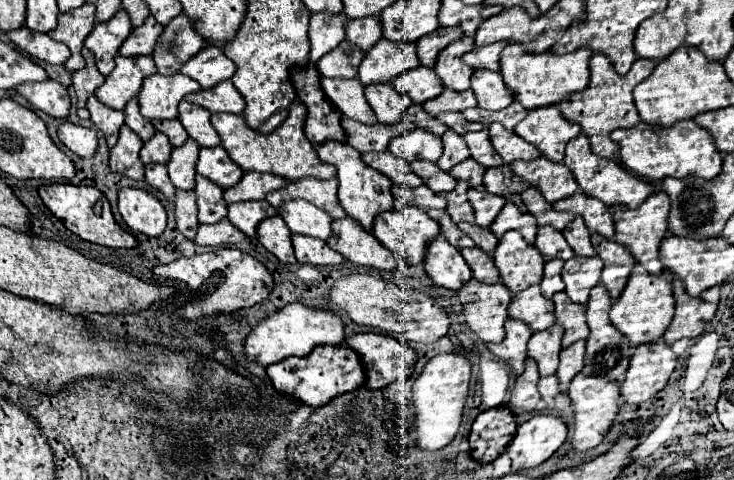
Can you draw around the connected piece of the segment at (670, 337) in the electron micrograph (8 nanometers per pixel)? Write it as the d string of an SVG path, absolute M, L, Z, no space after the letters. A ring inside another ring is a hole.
M673 276L671 286L673 286L673 296L675 296L675 316L663 334L663 340L667 346L671 346L673 342L681 338L701 336L705 332L705 324L713 320L715 310L717 310L715 304L687 296L683 282L677 276Z

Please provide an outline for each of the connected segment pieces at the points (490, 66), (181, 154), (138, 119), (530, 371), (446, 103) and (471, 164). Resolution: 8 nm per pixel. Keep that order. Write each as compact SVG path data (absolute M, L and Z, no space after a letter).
M495 42L491 46L473 48L471 52L463 54L463 62L469 64L471 68L485 68L491 72L499 72L499 54L505 46L507 46L505 42Z
M187 140L183 146L173 148L171 158L167 162L169 178L179 190L193 190L195 188L195 164L199 156L199 144L195 140Z
M135 98L129 100L127 106L125 106L125 124L127 124L143 142L147 142L149 138L153 138L153 134L155 134L153 124L139 114L139 104L137 104Z
M527 358L523 374L517 376L515 386L511 390L511 400L509 400L511 410L531 412L531 410L537 408L537 402L539 402L537 380L539 380L539 372L535 368L535 362L531 358Z
M443 90L443 94L439 94L437 98L431 98L423 104L423 110L431 116L437 116L439 112L461 112L465 108L477 106L477 100L473 96L471 90L465 92L455 92L455 90Z
M467 158L465 162L461 162L449 170L449 174L455 176L455 180L463 180L471 188L475 188L483 182L483 172L485 172L485 168L479 162L475 162L473 158Z

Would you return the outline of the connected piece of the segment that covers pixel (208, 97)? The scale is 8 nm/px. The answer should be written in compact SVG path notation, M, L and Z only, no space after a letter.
M229 80L223 84L217 84L215 88L187 94L185 100L201 108L207 108L209 112L229 112L229 114L241 116L245 110L243 96L235 90L235 86Z

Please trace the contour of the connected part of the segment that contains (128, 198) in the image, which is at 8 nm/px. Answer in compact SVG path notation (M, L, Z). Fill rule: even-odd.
M141 188L119 190L119 212L133 232L147 236L159 236L167 224L163 204Z

